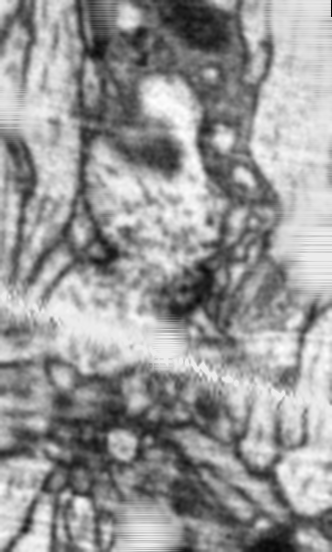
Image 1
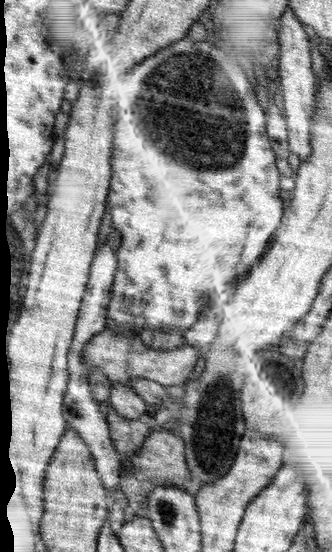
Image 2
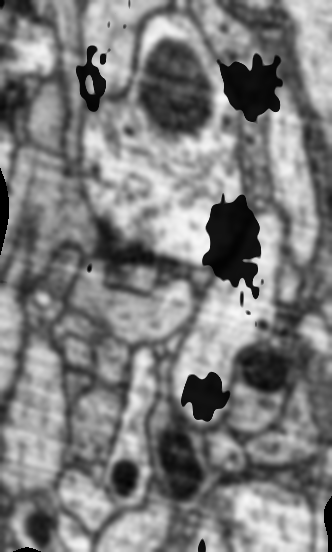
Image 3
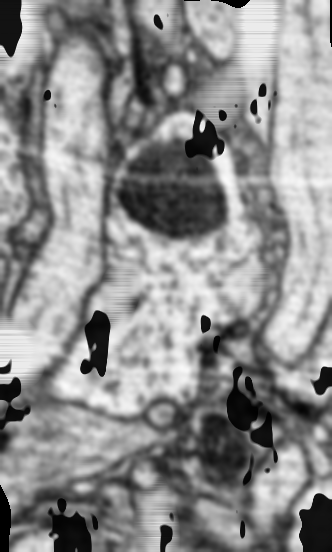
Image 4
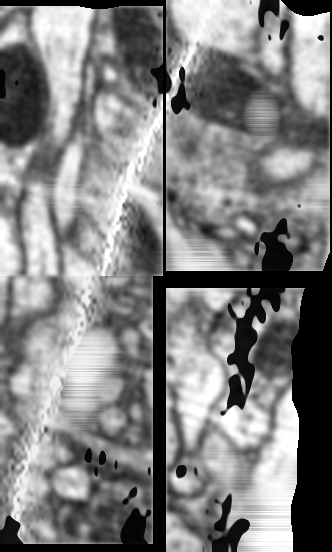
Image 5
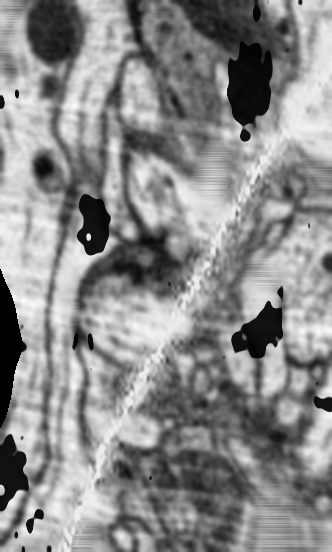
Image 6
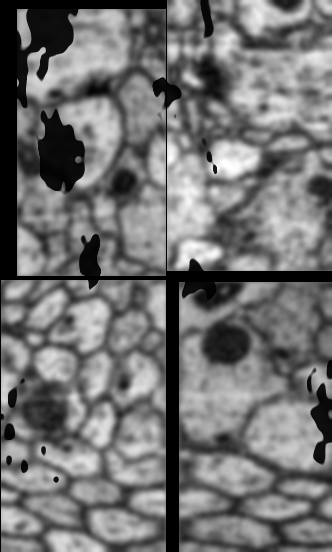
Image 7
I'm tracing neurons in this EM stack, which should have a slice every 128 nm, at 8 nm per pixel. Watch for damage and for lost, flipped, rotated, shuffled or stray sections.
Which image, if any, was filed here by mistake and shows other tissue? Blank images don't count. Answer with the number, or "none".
7

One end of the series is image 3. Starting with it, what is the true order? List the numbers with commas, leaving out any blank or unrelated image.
3, 2, 4, 1, 6, 5

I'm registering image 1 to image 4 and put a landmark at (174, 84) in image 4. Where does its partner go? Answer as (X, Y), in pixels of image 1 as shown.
(145, 46)

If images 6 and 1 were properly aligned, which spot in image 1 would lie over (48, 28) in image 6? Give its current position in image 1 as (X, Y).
(16, 33)

